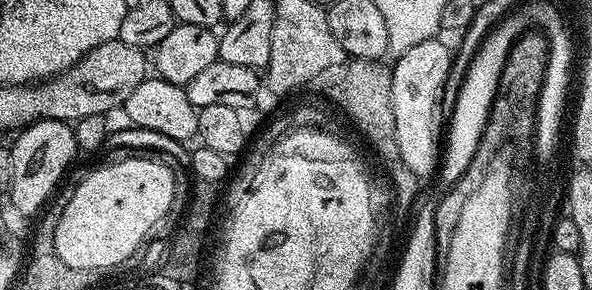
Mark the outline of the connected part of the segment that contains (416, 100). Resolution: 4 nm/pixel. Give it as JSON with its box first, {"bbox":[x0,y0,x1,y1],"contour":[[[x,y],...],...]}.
{"bbox":[391,39,452,179],"contour":[[[433,39],[418,43],[418,47],[410,47],[410,51],[399,54],[395,60],[396,65],[393,64],[391,70],[400,149],[403,149],[408,166],[423,179],[428,179],[431,173],[433,176],[437,172],[442,157],[442,130],[446,125],[444,88],[448,85],[448,72],[452,69],[452,53],[440,39]]]}

